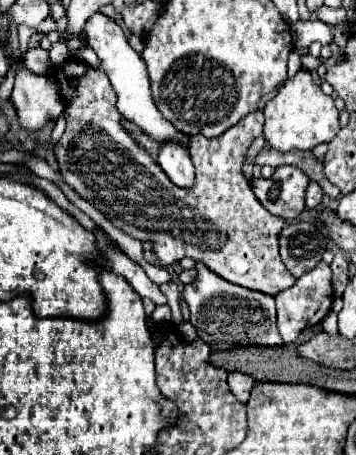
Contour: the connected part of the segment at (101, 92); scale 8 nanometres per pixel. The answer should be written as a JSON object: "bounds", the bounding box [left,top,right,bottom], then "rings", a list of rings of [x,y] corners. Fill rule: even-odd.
{"bounds":[53,62,295,296],"rings":[[[69,62],[61,64],[55,70],[55,80],[65,102],[67,128],[63,138],[55,144],[53,152],[59,162],[59,174],[71,190],[75,190],[83,200],[91,202],[121,232],[141,242],[149,240],[153,244],[155,262],[159,266],[173,266],[183,258],[193,258],[195,262],[205,264],[209,270],[213,270],[227,282],[267,292],[271,296],[293,286],[295,278],[281,262],[277,244],[279,230],[283,230],[285,222],[279,216],[273,216],[265,206],[261,206],[241,170],[251,142],[263,134],[261,110],[247,114],[243,120],[239,120],[235,126],[231,126],[217,138],[205,138],[201,134],[191,136],[189,154],[195,166],[195,182],[191,188],[181,188],[167,178],[167,174],[159,168],[151,154],[143,146],[139,146],[133,136],[123,128],[123,118],[117,110],[117,98],[109,84],[109,78],[101,70],[95,70],[87,64],[83,64],[81,76],[69,78],[67,64]]]}

